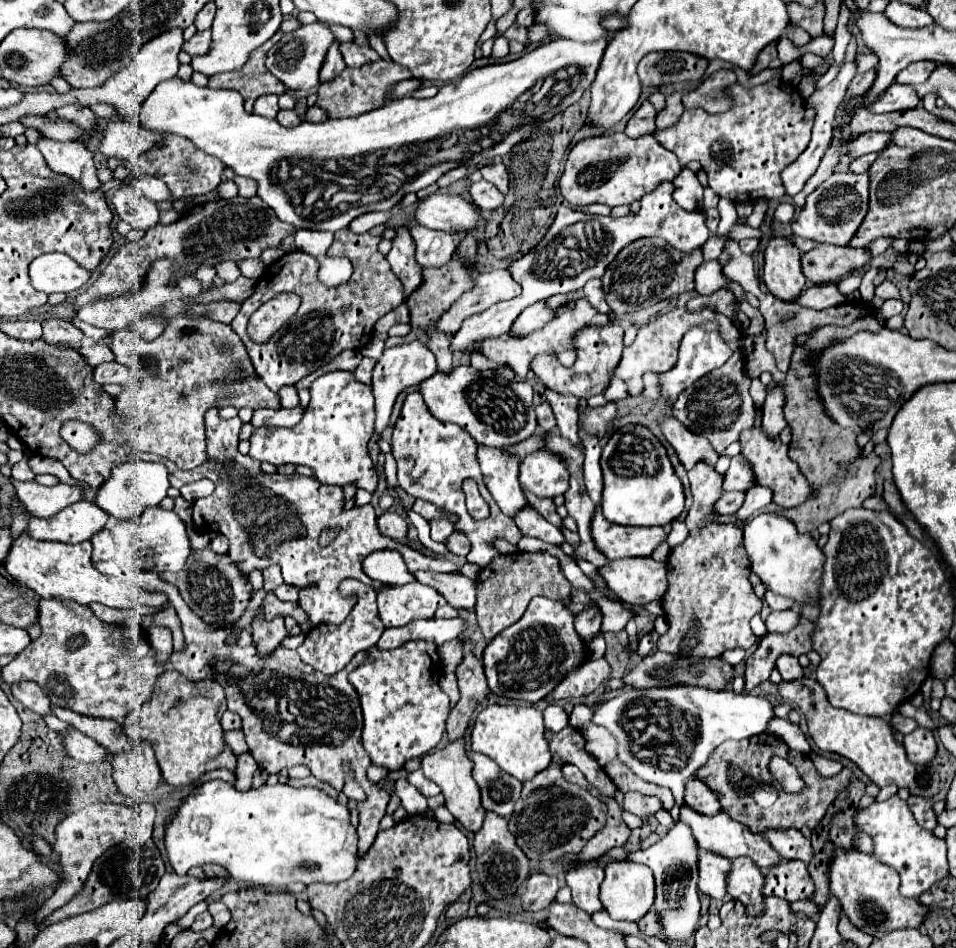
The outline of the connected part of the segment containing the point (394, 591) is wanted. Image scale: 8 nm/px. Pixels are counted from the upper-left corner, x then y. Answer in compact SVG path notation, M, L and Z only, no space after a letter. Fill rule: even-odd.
M420 582L390 586L378 592L380 620L386 628L404 626L416 618L432 618L436 608L444 604L446 600L440 592Z

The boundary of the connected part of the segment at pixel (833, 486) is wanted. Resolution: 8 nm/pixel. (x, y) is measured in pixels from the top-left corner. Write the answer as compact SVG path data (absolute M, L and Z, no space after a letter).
M796 346L792 354L790 370L786 372L786 380L782 382L782 392L786 398L784 418L788 418L788 426L792 428L788 454L792 460L796 460L810 486L816 490L816 496L810 498L808 504L790 510L780 510L778 514L784 514L784 518L792 518L800 532L812 532L820 524L840 516L844 510L858 508L864 498L872 496L876 484L874 470L880 460L874 454L860 458L860 448L856 446L854 430L836 426L824 414L824 410L820 410L820 398L816 398L816 378L812 368L806 364L804 350L800 346Z

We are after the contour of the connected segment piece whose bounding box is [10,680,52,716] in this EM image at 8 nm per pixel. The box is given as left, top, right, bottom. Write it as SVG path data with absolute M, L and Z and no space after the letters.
M16 682L10 686L12 694L30 710L34 710L40 716L46 716L52 712L52 704L48 700L48 696L40 690L40 686L36 682Z

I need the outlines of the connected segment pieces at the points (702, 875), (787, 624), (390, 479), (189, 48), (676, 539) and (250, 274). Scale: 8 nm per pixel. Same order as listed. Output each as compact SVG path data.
M698 850L698 890L718 900L724 898L724 874L728 872L728 866L728 858L708 850Z
M778 610L766 618L766 628L768 632L788 632L800 622L798 618L800 614L796 614L794 610Z
M386 454L386 464L384 464L384 476L390 487L396 488L398 486L397 467L392 454Z
M196 32L188 42L184 42L182 50L190 56L198 56L198 54L206 54L208 48L210 48L210 32Z
M673 520L671 523L672 530L668 534L667 542L670 546L670 549L674 548L678 544L681 544L687 537L688 531L684 523L680 520Z
M242 260L242 262L238 262L238 268L240 268L240 272L242 276L246 276L246 278L254 278L254 280L258 280L258 276L262 274L262 260Z

